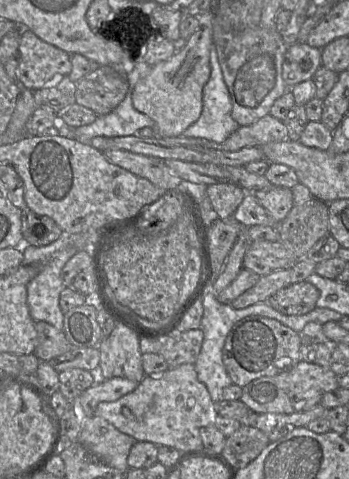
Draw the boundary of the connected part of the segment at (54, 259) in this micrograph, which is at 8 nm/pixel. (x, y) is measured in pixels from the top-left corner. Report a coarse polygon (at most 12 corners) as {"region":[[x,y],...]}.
{"region":[[63,234],[23,244],[21,265],[39,265],[28,283],[32,319],[63,331],[61,271],[79,250]]}

